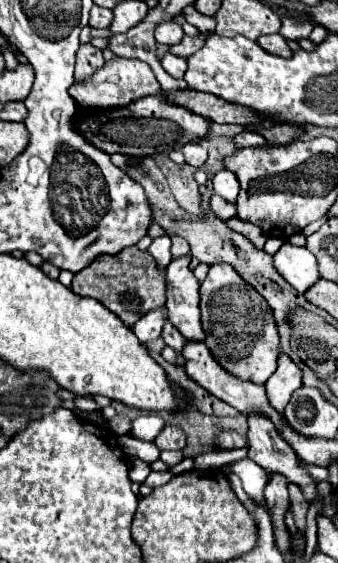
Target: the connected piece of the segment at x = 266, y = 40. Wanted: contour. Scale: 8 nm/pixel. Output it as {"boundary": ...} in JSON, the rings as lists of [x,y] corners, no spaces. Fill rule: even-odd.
{"boundary":[[[279,33],[259,37],[259,39],[257,39],[257,45],[261,45],[265,51],[269,51],[269,53],[273,53],[273,55],[279,55],[279,57],[291,57],[291,55],[293,55],[293,51],[289,49],[287,41],[285,41]]]}

